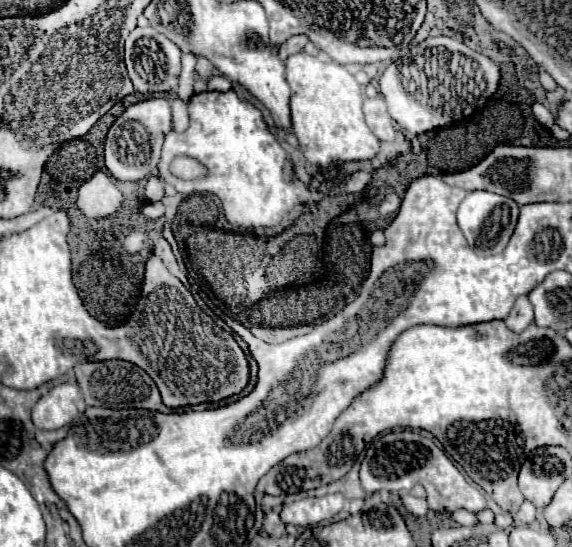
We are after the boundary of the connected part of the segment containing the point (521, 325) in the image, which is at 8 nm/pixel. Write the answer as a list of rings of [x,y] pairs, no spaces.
[[[519,296],[511,314],[505,318],[505,324],[513,332],[523,332],[533,322],[533,308],[527,296]]]

